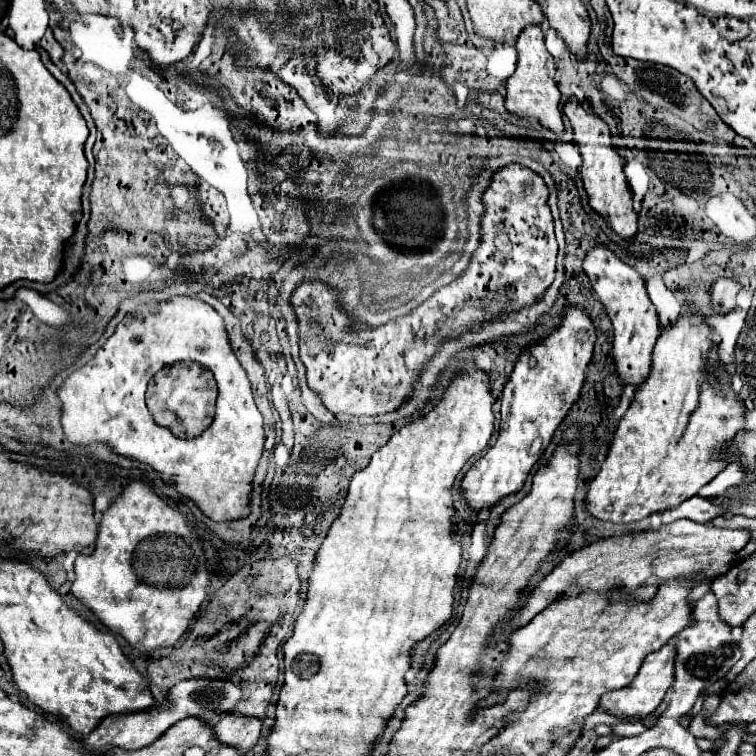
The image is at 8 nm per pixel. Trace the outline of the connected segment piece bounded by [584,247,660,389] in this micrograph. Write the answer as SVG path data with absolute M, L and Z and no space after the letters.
M594 247L592 251L588 251L584 259L584 273L588 275L592 291L598 297L598 301L604 305L614 327L612 359L616 365L616 375L620 377L622 385L632 385L634 389L638 389L650 373L652 349L660 335L656 309L646 295L644 279L638 275L634 267L622 263L606 247Z

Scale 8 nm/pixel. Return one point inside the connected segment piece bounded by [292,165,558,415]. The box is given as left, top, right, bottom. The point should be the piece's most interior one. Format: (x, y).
(356, 370)

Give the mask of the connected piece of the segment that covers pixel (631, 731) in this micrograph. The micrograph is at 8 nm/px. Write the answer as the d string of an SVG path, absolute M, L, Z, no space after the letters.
M636 721L636 723L622 723L622 725L614 725L612 729L614 729L614 733L618 733L620 737L634 737L634 735L640 735L642 731L646 731L648 727L646 727L642 721Z

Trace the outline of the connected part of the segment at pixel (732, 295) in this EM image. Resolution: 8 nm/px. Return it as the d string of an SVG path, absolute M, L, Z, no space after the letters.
M720 279L710 287L712 297L712 311L716 315L724 315L736 307L736 295L740 291L740 285L730 279Z

